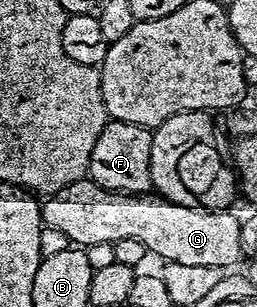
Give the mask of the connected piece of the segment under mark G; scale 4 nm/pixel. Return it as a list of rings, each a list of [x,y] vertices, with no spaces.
[[[82,179],[63,187],[63,191],[50,193],[44,198],[41,207],[41,220],[44,227],[55,227],[63,231],[67,239],[77,247],[107,243],[119,239],[139,239],[150,254],[161,257],[162,262],[187,263],[191,267],[215,267],[225,271],[241,257],[241,221],[233,211],[224,209],[196,209],[183,207],[179,203],[166,201],[160,195],[138,195],[135,193],[112,193],[91,179]]]

